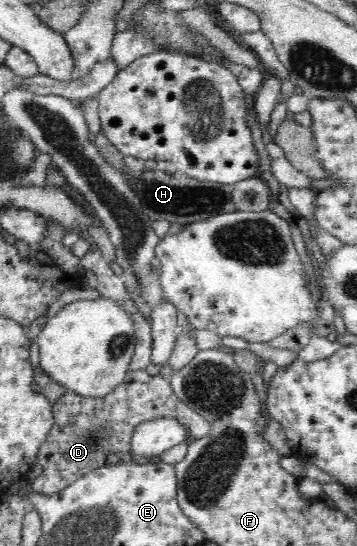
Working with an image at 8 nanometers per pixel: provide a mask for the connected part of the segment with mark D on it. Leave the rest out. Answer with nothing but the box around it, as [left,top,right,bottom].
[31,369,213,495]

